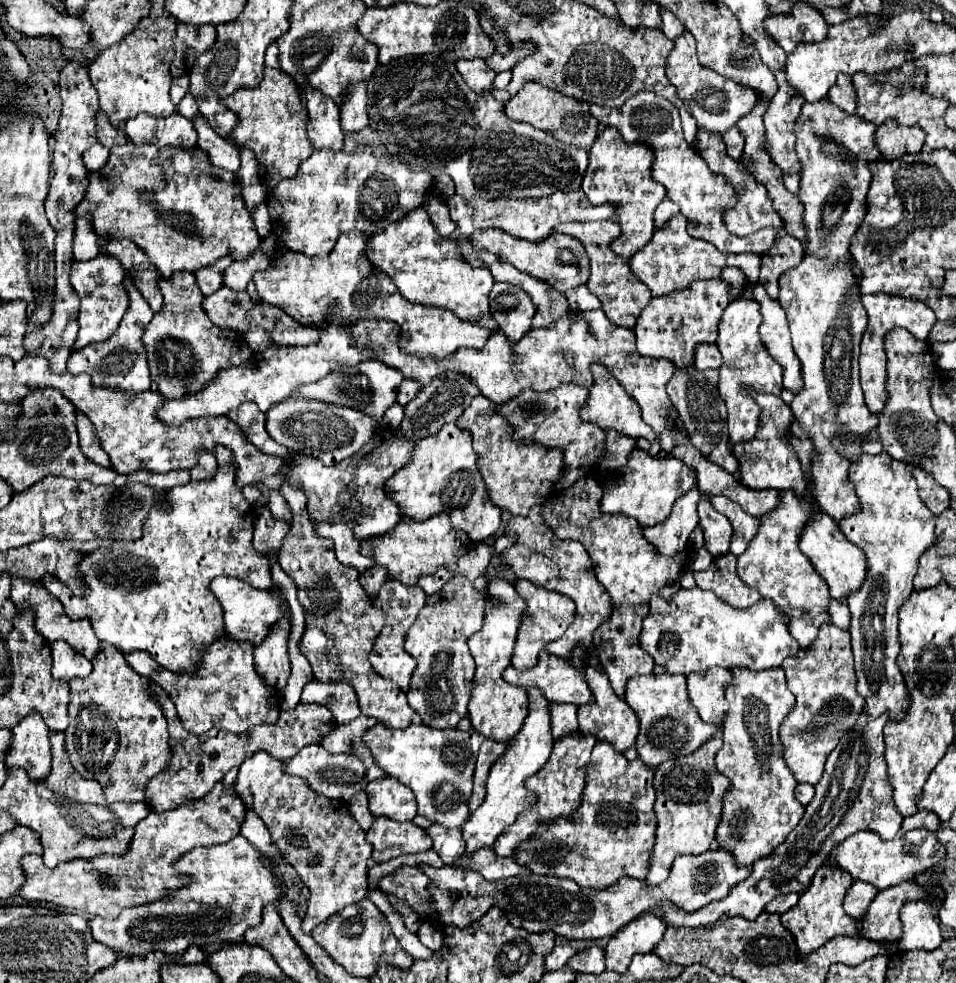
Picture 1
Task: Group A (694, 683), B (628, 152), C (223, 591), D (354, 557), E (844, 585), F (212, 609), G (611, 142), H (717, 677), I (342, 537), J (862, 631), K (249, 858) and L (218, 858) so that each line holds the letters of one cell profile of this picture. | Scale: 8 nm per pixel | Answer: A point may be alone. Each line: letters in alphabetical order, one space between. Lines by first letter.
A H
B G
C
D I
E
F
J
K L

